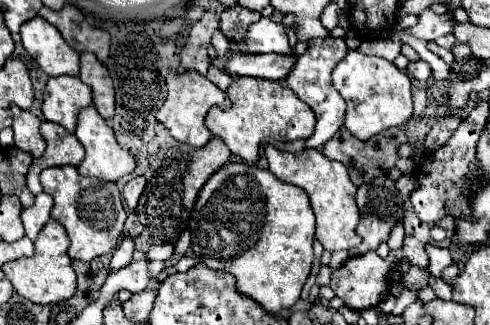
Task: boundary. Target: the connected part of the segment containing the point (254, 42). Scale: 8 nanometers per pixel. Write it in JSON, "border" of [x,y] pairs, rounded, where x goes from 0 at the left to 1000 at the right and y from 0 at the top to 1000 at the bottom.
{"border":[[[531,55],[531,68],[518,68],[506,86],[506,129],[494,135],[469,135],[469,160],[461,172],[441,172],[433,185],[437,203],[457,215],[461,185],[478,160],[510,160],[510,166],[539,166],[539,160],[563,160],[563,166],[592,166],[596,142],[588,129],[588,92],[576,68],[559,68],[555,55]]]}

